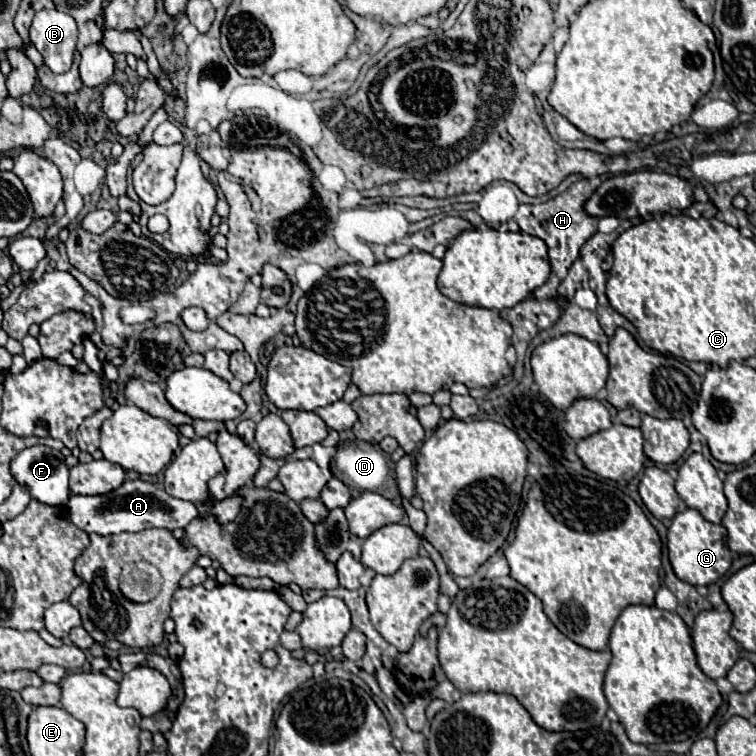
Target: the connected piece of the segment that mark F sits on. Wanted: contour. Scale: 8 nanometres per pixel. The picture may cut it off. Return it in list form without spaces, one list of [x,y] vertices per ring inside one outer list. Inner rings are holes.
[[[44,445],[20,451],[10,463],[14,479],[40,503],[58,507],[68,503],[68,467],[64,455]]]

